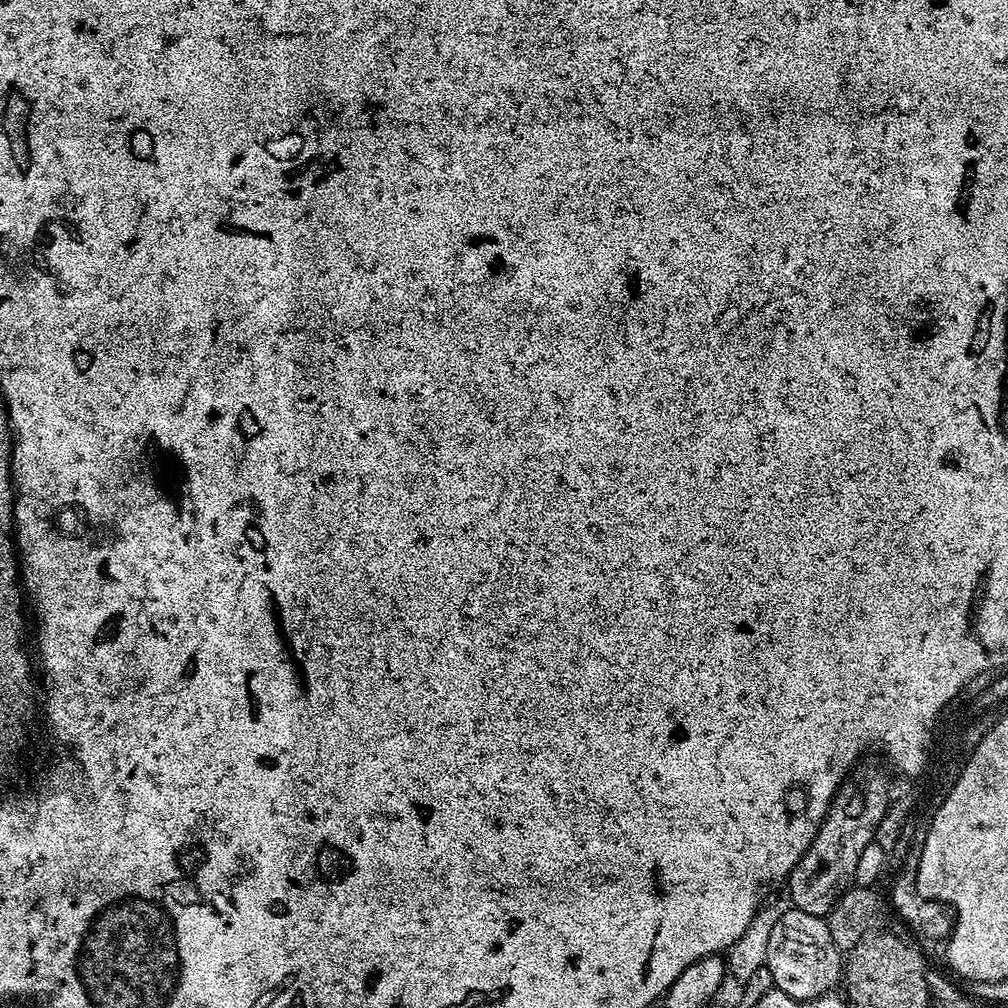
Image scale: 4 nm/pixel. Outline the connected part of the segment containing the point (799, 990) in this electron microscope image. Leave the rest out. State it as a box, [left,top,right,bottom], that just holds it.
[766,910,845,1000]

